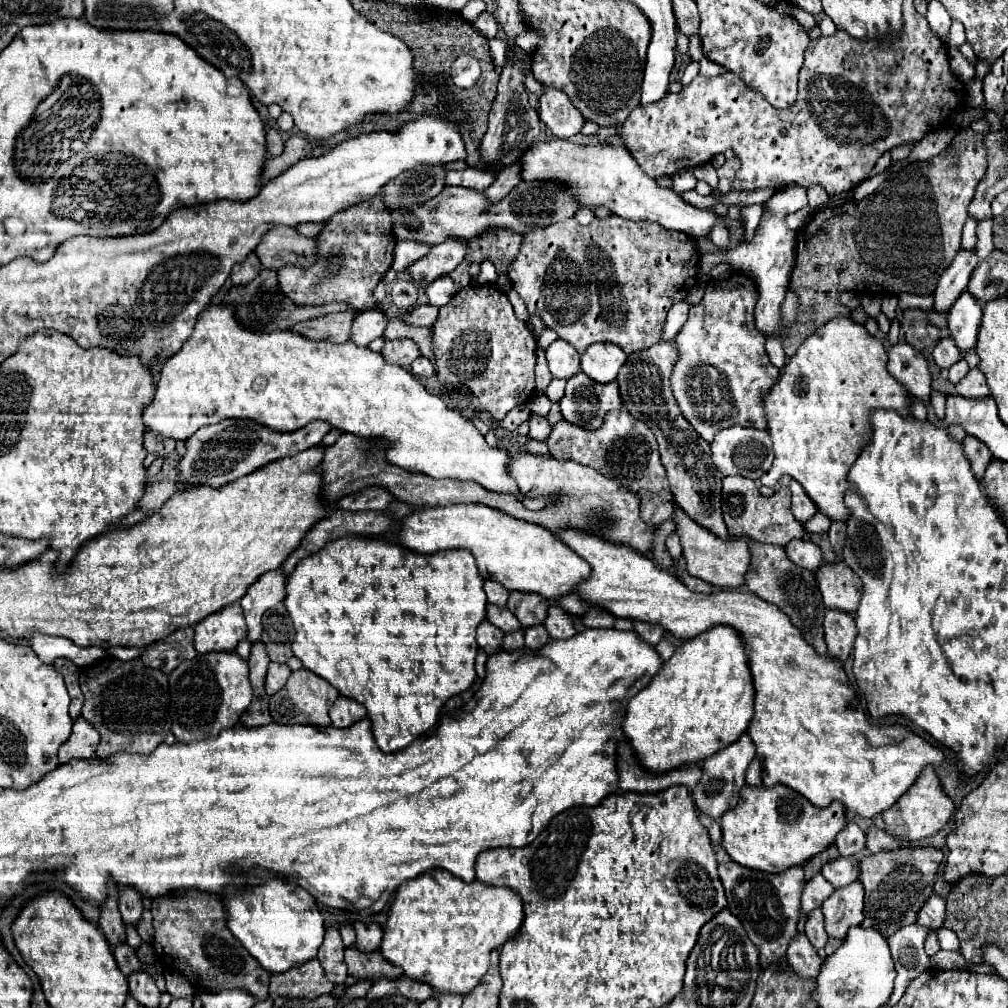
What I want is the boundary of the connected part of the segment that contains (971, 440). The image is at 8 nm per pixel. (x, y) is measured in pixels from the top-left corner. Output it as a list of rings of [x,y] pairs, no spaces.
[[[966,436],[966,438],[964,438],[964,452],[966,452],[966,456],[968,456],[970,462],[972,462],[972,470],[974,470],[976,478],[982,482],[984,470],[986,470],[988,462],[992,460],[990,448],[988,448],[984,442],[978,442],[978,438]]]

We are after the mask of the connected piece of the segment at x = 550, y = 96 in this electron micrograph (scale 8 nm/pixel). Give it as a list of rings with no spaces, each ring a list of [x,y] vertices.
[[[544,88],[540,98],[540,120],[558,138],[570,138],[578,134],[586,122],[582,112],[572,106],[568,96],[556,88]]]

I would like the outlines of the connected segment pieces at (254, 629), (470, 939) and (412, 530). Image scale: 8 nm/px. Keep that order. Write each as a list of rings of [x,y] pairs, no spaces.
[[[282,570],[266,572],[248,588],[244,598],[240,600],[240,604],[244,608],[246,624],[248,624],[250,642],[256,642],[262,634],[260,620],[262,620],[264,612],[270,606],[284,602],[284,582],[286,582],[286,578],[284,578]]]
[[[434,868],[398,886],[396,898],[388,912],[380,952],[384,954],[386,960],[400,966],[406,976],[426,982],[436,990],[464,996],[488,972],[490,950],[500,948],[508,938],[512,938],[522,926],[522,920],[524,920],[522,898],[508,886],[486,886],[484,882],[478,880],[468,884],[442,868]]]
[[[454,504],[448,508],[424,508],[414,512],[402,526],[400,544],[418,554],[434,554],[438,550],[454,548],[470,550],[484,578],[494,578],[508,590],[542,594],[548,600],[574,592],[574,588],[592,572],[590,564],[544,526],[516,520],[502,510],[488,508],[486,504]]]

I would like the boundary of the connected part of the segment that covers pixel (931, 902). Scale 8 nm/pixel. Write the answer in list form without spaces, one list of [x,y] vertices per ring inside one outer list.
[[[932,894],[926,900],[926,904],[922,906],[922,910],[918,912],[916,922],[922,924],[922,926],[928,926],[932,930],[938,930],[942,926],[942,922],[944,922],[944,912],[946,912],[944,898],[938,896],[938,894]]]

